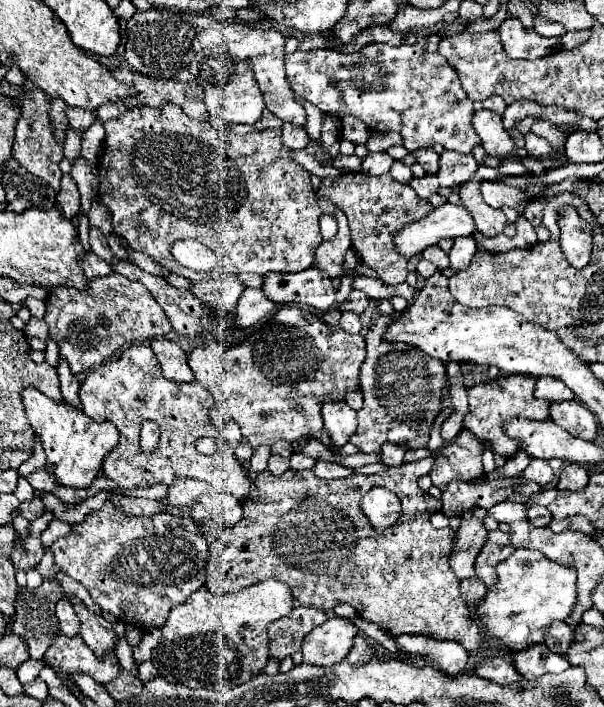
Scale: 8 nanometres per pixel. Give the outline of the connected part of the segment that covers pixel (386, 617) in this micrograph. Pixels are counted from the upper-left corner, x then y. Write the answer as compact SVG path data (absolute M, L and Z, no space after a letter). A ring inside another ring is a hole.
M453 404L445 406L445 408L439 412L437 422L433 424L431 436L435 436L435 438L429 440L429 448L431 448L431 452L433 452L431 456L427 456L427 458L423 458L423 460L417 460L417 462L403 464L403 466L399 466L399 468L387 468L387 470L383 470L383 472L379 472L379 474L369 474L369 476L357 474L357 476L351 476L351 478L321 480L321 478L315 478L315 476L311 474L311 470L301 470L301 472L287 470L287 472L283 472L281 476L273 476L269 470L248 473L239 462L239 466L241 466L241 470L243 470L241 474L245 474L245 480L247 480L247 482L243 482L243 498L239 500L239 502L241 502L241 508L245 510L245 516L243 516L241 522L237 522L237 518L235 518L237 514L241 516L241 508L239 508L239 504L237 504L237 498L231 496L231 494L225 494L224 486L213 486L213 484L209 484L209 482L205 482L205 480L191 478L191 480L193 480L193 504L187 504L187 506L191 506L191 516L194 517L194 521L201 522L205 540L207 544L209 544L209 548L211 548L211 558L209 558L209 566L207 566L207 588L209 588L211 592L215 592L215 594L231 594L231 592L239 592L239 590L245 588L245 586L263 582L263 580L267 580L267 578L277 578L277 580L285 582L285 584L291 588L295 600L297 600L299 604L303 604L303 606L313 606L313 608L321 608L321 610L327 612L327 610L331 610L331 608L335 606L335 602L347 602L347 604L351 604L351 606L363 616L363 620L375 622L379 628L383 628L383 630L389 632L391 636L397 636L397 634L429 634L429 636L435 636L437 640L455 640L455 642L463 644L463 648L465 648L467 652L479 650L481 644L483 644L483 636L481 636L481 632L479 632L479 626L477 626L475 620L471 618L469 608L465 606L465 602L463 602L461 596L459 596L457 576L453 574L453 570L449 568L449 562L447 562L449 550L453 548L455 532L453 532L451 528L437 530L437 528L431 526L429 516L431 516L435 510L441 510L441 500L433 498L429 492L425 492L425 490L421 490L421 488L417 486L417 478L423 476L423 474L429 474L429 470L431 470L431 466L433 466L433 460L435 460L435 452L437 452L439 448L443 448L443 444L445 444L445 440L441 438L441 426L443 426L443 422L445 422L451 414L453 414ZM377 486L393 490L393 492L399 496L401 506L403 506L403 516L401 516L393 526L389 526L389 528L385 528L385 530L373 528L373 526L369 524L367 516L361 512L361 506L359 506L363 494L367 494L371 488L377 488Z

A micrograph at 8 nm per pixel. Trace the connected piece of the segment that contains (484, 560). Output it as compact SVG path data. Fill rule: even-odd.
M491 530L475 560L477 578L481 578L487 586L493 586L497 582L497 564L501 564L505 558L509 558L513 554L513 550L515 548L513 548L507 532Z

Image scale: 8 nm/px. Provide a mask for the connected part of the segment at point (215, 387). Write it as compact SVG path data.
M283 308L269 320L261 322L261 326L257 326L243 344L223 348L221 344L215 342L195 348L189 356L189 366L195 374L195 380L213 394L215 408L225 408L229 416L241 426L243 438L249 442L249 446L257 448L261 444L271 446L277 440L295 442L301 436L313 436L317 430L321 430L323 428L321 404L345 398L347 390L359 388L359 368L363 360L365 360L363 336L347 334L339 326L327 328L319 320L319 316L313 314L311 310Z

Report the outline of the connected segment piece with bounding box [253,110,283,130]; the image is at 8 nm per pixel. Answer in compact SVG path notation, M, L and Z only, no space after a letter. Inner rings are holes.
M263 110L261 120L253 126L255 130L267 130L267 128L279 128L283 122L279 118L273 118L273 114L269 114L269 110Z

